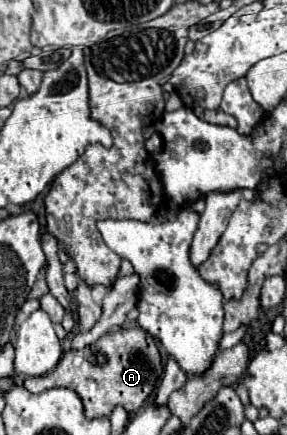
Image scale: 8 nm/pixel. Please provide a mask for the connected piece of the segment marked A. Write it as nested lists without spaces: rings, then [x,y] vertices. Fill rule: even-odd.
[[[132,327],[112,329],[104,333],[94,345],[88,345],[82,351],[66,351],[54,371],[42,377],[26,377],[22,385],[30,393],[42,393],[52,387],[68,387],[80,395],[86,417],[96,419],[108,417],[116,405],[126,407],[128,413],[136,413],[152,393],[160,375],[162,359],[154,337],[140,327]]]

